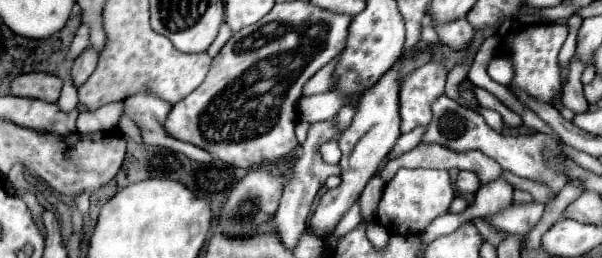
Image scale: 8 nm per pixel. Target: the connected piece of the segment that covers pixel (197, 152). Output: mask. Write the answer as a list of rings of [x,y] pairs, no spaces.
[[[140,92],[140,94],[124,100],[122,116],[130,118],[138,126],[144,144],[168,146],[176,152],[186,154],[188,158],[192,158],[196,162],[204,162],[204,164],[212,162],[212,156],[206,150],[202,150],[194,144],[182,142],[182,140],[174,140],[172,136],[168,136],[164,132],[164,120],[168,116],[168,102],[164,102],[156,96],[150,96],[146,92]]]

